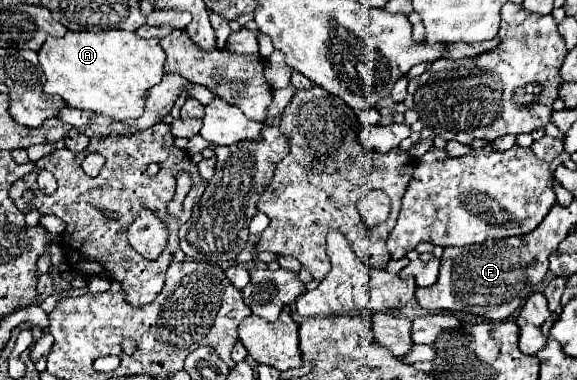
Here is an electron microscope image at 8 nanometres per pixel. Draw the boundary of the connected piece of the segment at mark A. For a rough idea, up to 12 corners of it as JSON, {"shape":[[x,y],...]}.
{"shape":[[67,32],[39,50],[45,94],[123,120],[165,52],[133,32]]}

